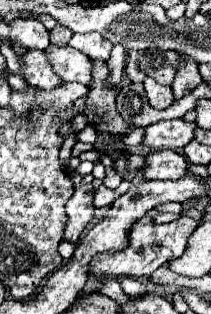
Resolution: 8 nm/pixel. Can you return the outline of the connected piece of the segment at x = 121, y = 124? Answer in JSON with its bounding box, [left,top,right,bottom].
[84,61,132,135]

